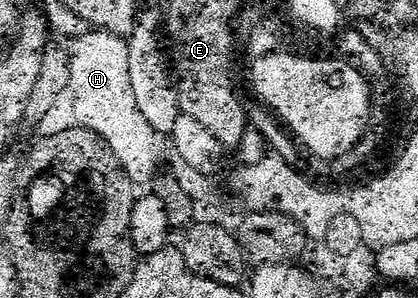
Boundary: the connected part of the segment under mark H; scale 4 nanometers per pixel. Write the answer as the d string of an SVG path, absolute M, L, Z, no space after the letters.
M92 28L71 41L70 53L72 55L71 72L74 81L74 92L70 97L70 106L72 111L74 110L75 116L73 119L79 125L92 130L106 140L133 185L142 186L142 184L148 183L153 178L156 166L160 162L160 146L158 144L160 135L147 123L134 99L134 90L130 83L127 41L121 35Z

